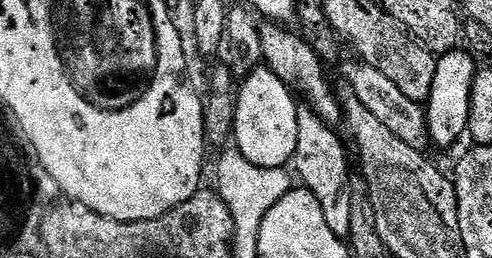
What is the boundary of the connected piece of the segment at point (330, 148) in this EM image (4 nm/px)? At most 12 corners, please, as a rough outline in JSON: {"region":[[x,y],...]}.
{"region":[[308,105],[293,162],[327,228],[351,232],[351,158]]}

